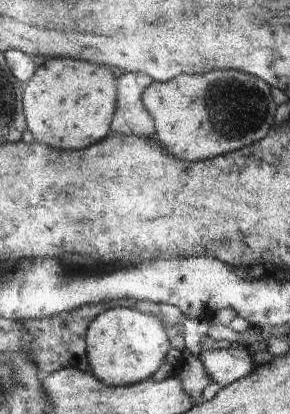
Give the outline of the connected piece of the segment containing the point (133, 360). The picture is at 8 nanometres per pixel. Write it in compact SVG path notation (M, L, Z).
M115 307L103 312L87 334L91 369L108 386L132 386L151 379L168 358L168 330L164 322L138 308Z

